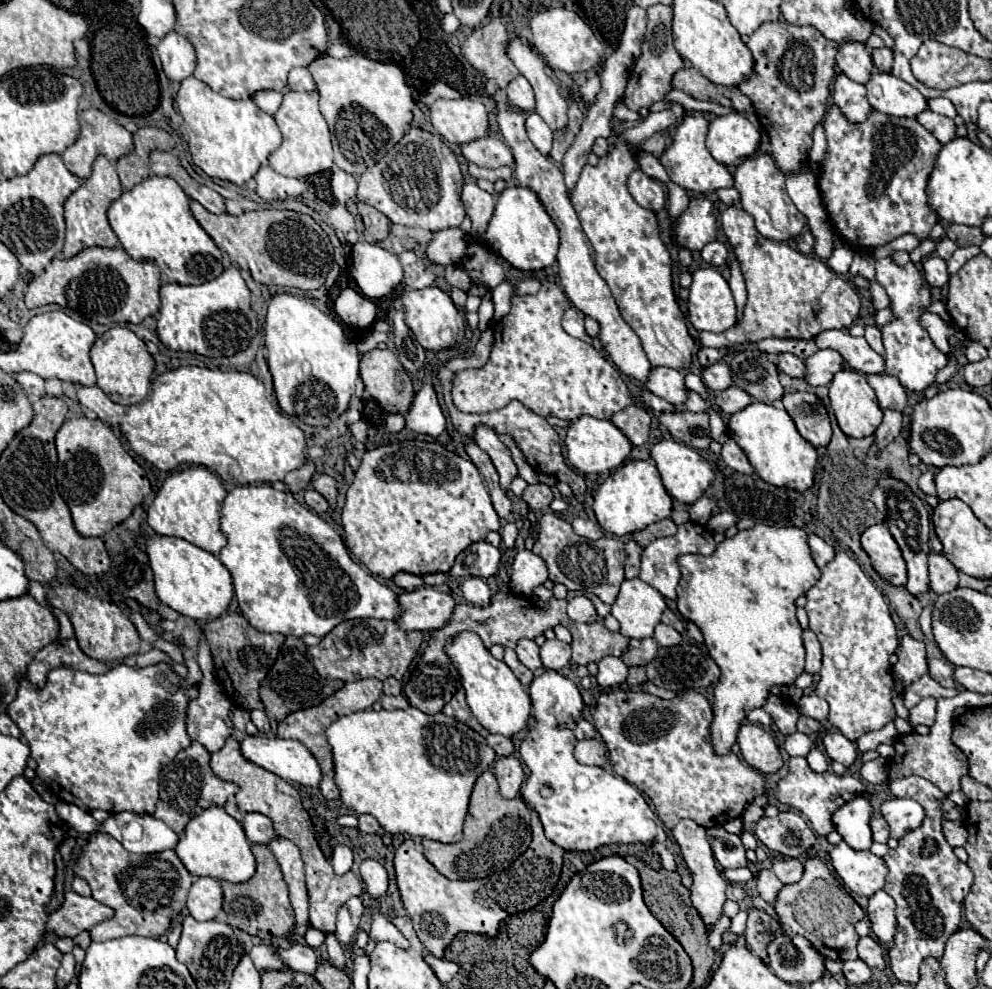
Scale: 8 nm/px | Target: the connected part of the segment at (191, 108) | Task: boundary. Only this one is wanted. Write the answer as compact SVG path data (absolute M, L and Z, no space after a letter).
M187 77L181 81L175 103L185 125L191 127L189 153L193 157L193 163L201 167L211 179L223 179L235 185L243 185L255 177L259 167L267 163L267 157L281 145L281 131L275 119L261 111L251 99L227 99L215 93L203 81Z

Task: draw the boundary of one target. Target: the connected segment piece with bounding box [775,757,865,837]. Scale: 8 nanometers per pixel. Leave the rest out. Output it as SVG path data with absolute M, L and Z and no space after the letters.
M791 757L789 761L789 775L781 779L781 783L775 789L775 795L781 803L801 811L809 823L813 823L813 829L817 835L829 835L831 831L835 831L835 825L831 821L833 813L845 805L849 799L855 799L857 795L861 795L865 791L863 783L857 777L851 775L835 775L831 771L825 773L815 773L805 757Z

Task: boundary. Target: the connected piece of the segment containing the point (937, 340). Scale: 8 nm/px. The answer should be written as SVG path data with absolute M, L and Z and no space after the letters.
M923 313L921 317L919 317L919 323L923 325L923 329L929 333L929 337L931 337L931 341L935 343L935 347L939 349L939 351L943 351L943 353L949 353L949 337L957 331L953 325L947 325L939 315L935 315L935 313Z

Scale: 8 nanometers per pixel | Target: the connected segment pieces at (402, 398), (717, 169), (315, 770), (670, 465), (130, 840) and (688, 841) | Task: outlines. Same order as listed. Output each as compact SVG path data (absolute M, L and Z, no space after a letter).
M373 349L369 353L363 355L361 359L361 367L359 367L361 379L367 387L367 391L371 393L373 399L379 401L379 405L385 411L401 411L405 413L413 401L413 389L411 389L411 377L407 375L407 371L401 367L401 363L397 361L397 355L389 349Z
M701 113L685 115L675 127L673 145L661 155L661 165L665 167L669 179L687 191L713 193L721 187L733 187L733 175L727 171L725 165L717 163L705 147L707 133L709 133L709 121Z
M235 709L233 711L233 725L243 733L241 741L241 751L245 759L253 761L255 765L279 775L285 781L293 781L305 787L319 787L321 785L321 767L319 761L313 757L313 753L299 741L293 739L281 739L281 737L251 737L245 733L245 709Z
M659 441L651 447L651 457L661 473L661 479L663 479L663 485L667 489L667 493L681 501L681 503L695 503L713 483L713 471L711 471L711 465L691 447L687 447L685 443L677 443L677 441Z
M113 813L99 831L113 835L127 851L147 855L175 849L179 835L153 815Z
M681 819L675 827L673 827L673 837L681 847L683 859L689 865L689 871L693 873L693 887L691 887L691 901L697 907L697 911L701 913L701 917L705 919L707 927L711 929L713 923L717 921L717 917L723 913L723 903L725 903L725 881L721 879L717 867L715 867L715 859L713 859L713 851L707 839L707 833L701 825L697 825L691 819Z

